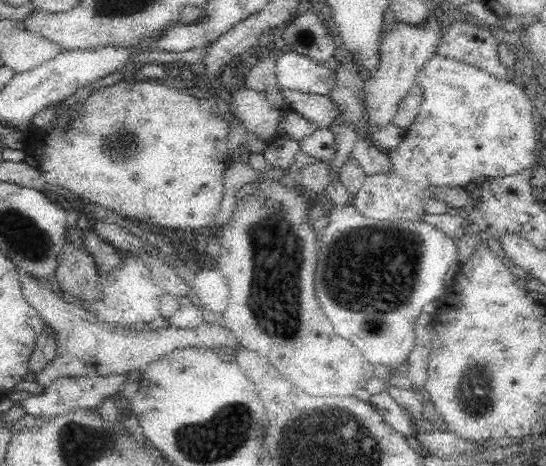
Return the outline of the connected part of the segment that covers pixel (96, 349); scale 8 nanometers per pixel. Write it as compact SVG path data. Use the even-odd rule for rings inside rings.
M16 268L16 273L22 295L28 305L34 308L46 324L55 331L57 355L43 370L36 373L34 378L35 384L45 388L51 382L55 382L55 379L63 376L93 378L109 374L127 376L135 371L142 372L149 362L159 360L163 354L175 351L175 348L187 348L187 346L211 348L215 344L229 344L236 350L240 346L234 334L228 329L209 325L205 321L201 326L191 330L168 327L151 332L113 327L97 320L82 308L74 306L66 296L53 293L45 280L19 268Z

